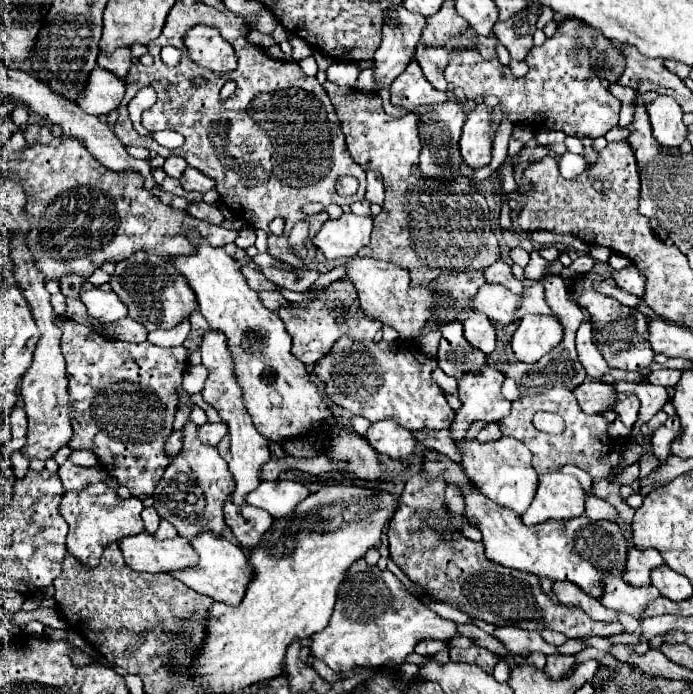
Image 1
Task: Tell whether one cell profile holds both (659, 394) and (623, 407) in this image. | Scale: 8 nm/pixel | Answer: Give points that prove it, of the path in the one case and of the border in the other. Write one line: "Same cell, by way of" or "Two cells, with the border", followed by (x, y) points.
Two cells, with the border (615, 392), (622, 392), (623, 394), (635, 395), (639, 399), (640, 410), (638, 414), (638, 419), (633, 429), (631, 429)

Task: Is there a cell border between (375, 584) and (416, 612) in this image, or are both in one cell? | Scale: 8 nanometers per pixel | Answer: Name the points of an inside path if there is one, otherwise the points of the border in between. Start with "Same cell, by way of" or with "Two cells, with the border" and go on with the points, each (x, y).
Same cell, by way of (399, 602)

